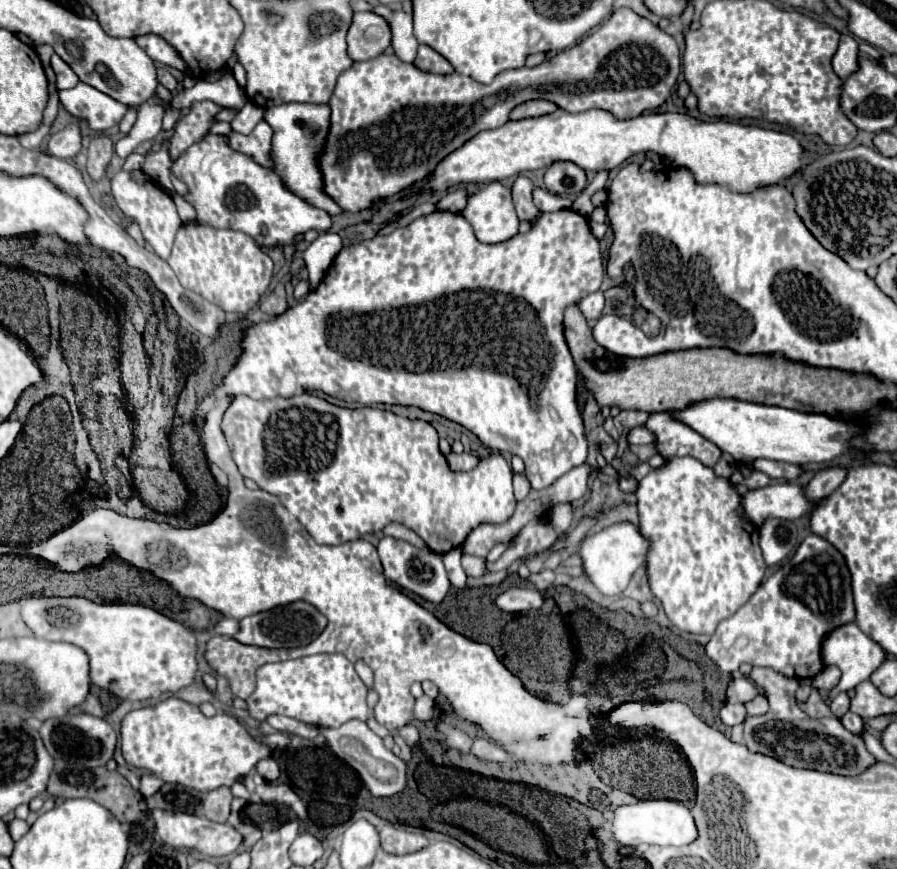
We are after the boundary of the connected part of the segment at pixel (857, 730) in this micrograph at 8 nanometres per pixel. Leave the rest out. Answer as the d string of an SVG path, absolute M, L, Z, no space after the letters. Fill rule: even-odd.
M847 712L847 714L841 718L841 724L843 724L849 732L853 732L853 734L863 734L863 732L865 732L863 720L861 720L857 714L853 714L853 712Z

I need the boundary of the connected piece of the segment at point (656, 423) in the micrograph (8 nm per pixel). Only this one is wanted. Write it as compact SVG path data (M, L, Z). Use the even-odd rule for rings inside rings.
M651 414L645 426L655 434L655 448L665 458L693 456L709 468L721 458L721 450L713 442L691 430L687 424L673 420L669 414Z

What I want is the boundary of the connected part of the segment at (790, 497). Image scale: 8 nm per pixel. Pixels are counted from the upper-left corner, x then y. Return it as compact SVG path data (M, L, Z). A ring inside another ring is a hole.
M783 482L745 492L741 498L741 508L741 516L745 520L761 526L767 518L795 520L811 510L811 502L805 498L801 486Z

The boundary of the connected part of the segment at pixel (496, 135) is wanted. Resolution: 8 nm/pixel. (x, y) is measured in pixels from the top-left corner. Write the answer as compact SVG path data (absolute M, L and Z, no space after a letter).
M557 108L551 114L537 116L537 118L523 118L523 120L509 120L501 128L495 130L483 130L477 136L473 136L469 142L465 142L461 148L451 152L433 172L427 188L431 190L447 190L457 184L467 184L467 182L493 182L493 180L503 180L509 176L517 176L523 170L539 170L547 168L549 162L563 162L569 160L577 164L583 170L615 170L621 164L629 162L635 154L647 154L655 152L661 158L669 160L673 168L687 168L695 176L699 184L725 184L733 192L753 192L755 188L769 188L775 186L783 180L789 180L803 168L801 154L805 148L801 142L787 134L779 132L773 128L761 128L761 126L751 126L751 124L739 124L733 120L719 118L715 122L703 122L689 112L645 112L635 118L619 120L607 110L587 110L587 112L567 112Z

